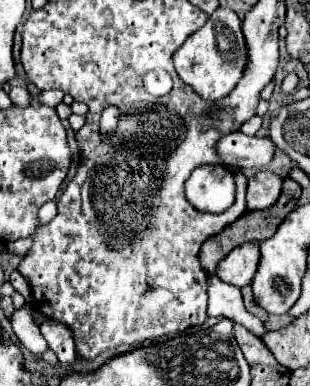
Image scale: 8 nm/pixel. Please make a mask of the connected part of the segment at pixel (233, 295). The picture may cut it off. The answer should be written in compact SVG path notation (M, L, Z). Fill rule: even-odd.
M211 275L207 295L209 295L209 307L207 307L209 317L227 317L227 319L247 327L251 333L255 333L259 337L265 333L263 323L245 309L239 287L223 283L215 275Z

